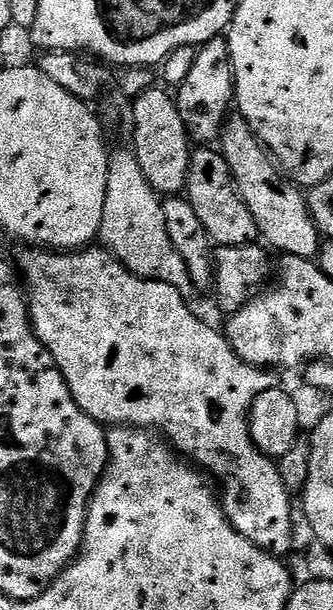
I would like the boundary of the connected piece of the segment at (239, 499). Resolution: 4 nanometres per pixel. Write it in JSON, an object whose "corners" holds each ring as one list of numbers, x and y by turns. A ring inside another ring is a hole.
{"corners":[[23,247,20,248,23,250,19,253,19,261,17,260,17,269,21,274,21,281,27,294,27,310,31,313,31,326,35,329,37,339,41,339,41,343,49,351,49,355,53,355,77,407,81,407,81,411,85,411,92,419,107,427,134,427,158,431,166,438,176,453,194,463,204,474,210,475,212,478,215,476,219,480,220,486,218,485,218,488,221,490,223,513,238,533,245,535,245,539,249,539,249,543,253,543,257,548,264,549,267,553,273,553,280,559,286,558,286,553,291,549,291,500,293,497,281,479,278,464,272,458,266,457,255,446,249,431,249,415,253,407,253,399,257,399,257,395,261,395,261,391,269,391,280,384,279,377,275,374,278,372,267,367,245,364,237,355,237,351,233,351,226,336,220,330,218,333,213,326,206,325,187,306,186,299,179,294,180,286,178,284,139,277,135,273,130,273,112,253,107,252,106,248,95,248,84,247,74,251,52,251,42,247]]}

